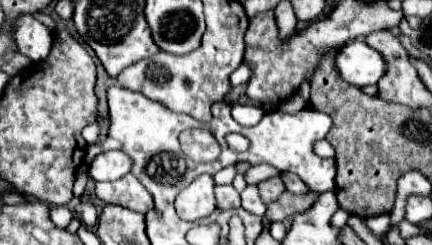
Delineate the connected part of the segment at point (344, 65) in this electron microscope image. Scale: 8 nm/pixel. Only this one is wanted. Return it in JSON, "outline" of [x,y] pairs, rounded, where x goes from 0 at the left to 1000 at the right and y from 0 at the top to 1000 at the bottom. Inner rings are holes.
{"outline":[[[810,167],[806,184],[787,192],[773,249],[787,314],[824,355],[875,339],[875,322],[894,290],[894,257],[884,257],[884,224],[856,200],[847,167]]]}

